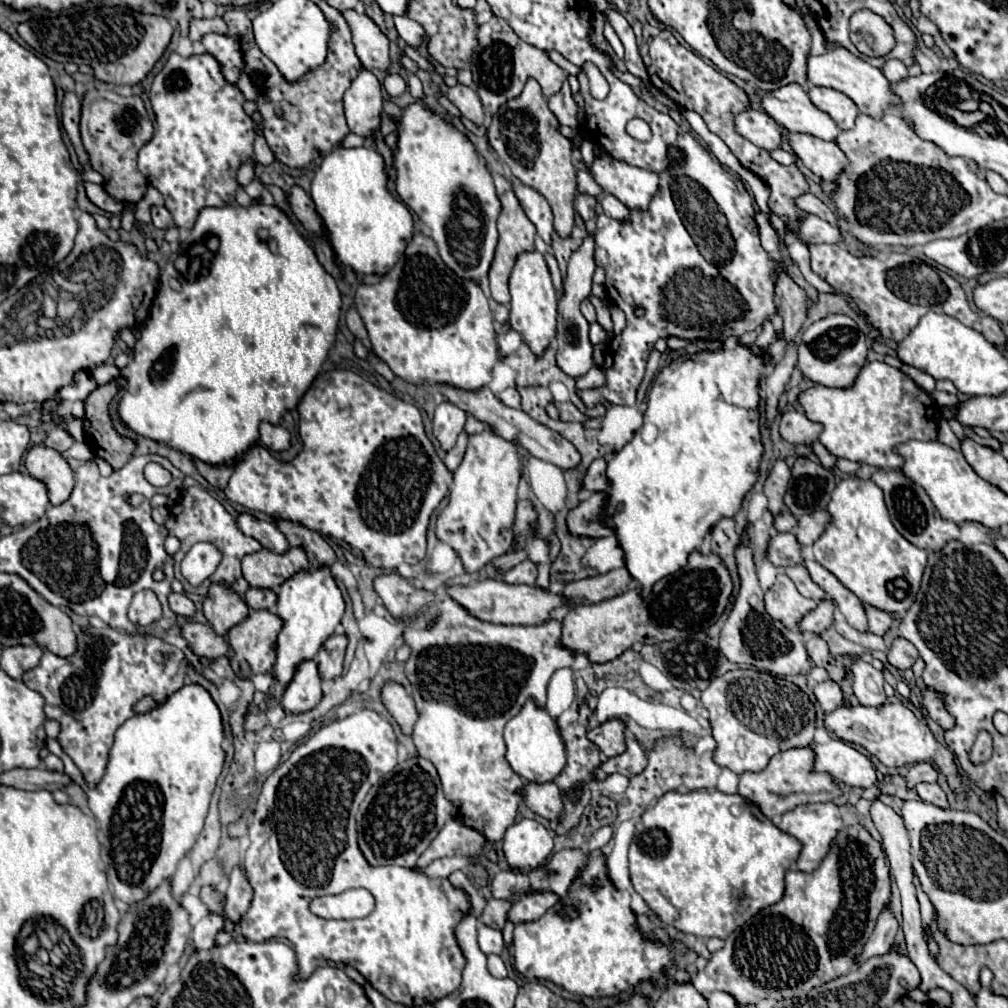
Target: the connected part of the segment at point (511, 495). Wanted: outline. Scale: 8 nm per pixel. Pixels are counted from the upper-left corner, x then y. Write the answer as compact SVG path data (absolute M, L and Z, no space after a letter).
M489 428L481 434L469 436L465 458L453 472L449 502L439 512L435 524L437 538L459 554L465 572L481 570L487 562L511 548L519 476L521 462L513 442L499 438Z

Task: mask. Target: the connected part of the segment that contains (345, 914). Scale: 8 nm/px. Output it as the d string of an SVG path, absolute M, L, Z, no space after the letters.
M355 888L337 896L319 896L309 904L309 908L325 920L355 920L367 916L371 904L371 894L363 888Z

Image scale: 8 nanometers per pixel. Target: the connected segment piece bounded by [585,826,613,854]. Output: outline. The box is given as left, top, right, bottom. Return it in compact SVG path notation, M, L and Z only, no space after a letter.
M611 826L601 828L597 834L593 834L593 838L589 840L589 844L585 844L585 848L589 848L589 852L595 854L597 850L601 850L611 840L611 834L613 834L613 828Z

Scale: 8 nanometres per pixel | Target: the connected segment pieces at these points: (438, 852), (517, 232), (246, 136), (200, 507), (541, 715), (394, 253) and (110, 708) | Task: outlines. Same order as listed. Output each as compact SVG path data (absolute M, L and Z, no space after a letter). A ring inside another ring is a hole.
M449 820L437 838L429 844L429 848L419 856L415 868L425 868L433 860L441 856L453 856L453 854L473 854L477 856L481 846L485 842L485 836L481 832L475 832L473 828L467 828L459 820Z
M507 190L501 198L501 214L497 220L497 230L499 230L499 244L497 244L497 252L495 252L495 260L491 264L489 270L489 288L491 288L491 298L499 304L509 304L509 276L511 270L515 266L515 260L519 254L523 252L533 252L535 250L535 236L537 230L531 224L531 220L525 216L525 212L519 206L519 200L515 198L515 194L511 190Z
M171 54L163 70L153 78L149 98L157 118L157 130L153 138L139 150L139 172L161 192L165 198L165 208L171 212L175 226L181 230L191 230L201 208L235 204L235 196L241 188L237 182L237 170L247 158L253 156L255 124L241 108L241 92L237 86L225 82L221 66L209 54L191 58Z
M191 486L191 488L185 488L185 490L183 490L181 500L175 502L175 504L169 508L169 520L165 522L165 526L167 526L169 534L177 536L179 542L181 542L179 552L173 555L175 578L183 584L185 592L193 592L193 594L199 594L199 596L207 596L209 584L213 584L213 582L219 582L219 584L225 584L227 588L231 588L233 582L241 576L241 560L243 560L243 556L247 556L247 554L251 554L251 552L259 552L259 548L261 548L261 544L259 544L255 538L249 538L249 536L245 536L245 534L239 530L239 526L235 524L235 516L231 516L231 514L221 506L221 502L217 502L217 500L215 500L205 488L201 488L201 486ZM199 540L215 542L215 544L221 548L221 552L223 552L223 562L221 562L221 566L217 568L217 572L215 572L205 584L201 584L201 586L195 588L195 586L191 586L191 584L181 576L180 564L181 558L185 556L185 552L187 552L195 542L199 542Z
M531 700L523 706L523 710L515 718L511 718L505 724L505 746L507 746L505 758L511 770L519 774L525 782L533 784L553 782L565 768L565 744L547 710L535 708Z
M337 148L323 158L319 170L311 182L311 198L317 206L319 216L323 216L323 228L327 228L327 238L335 252L337 264L343 270L353 270L359 276L387 274L399 256L405 252L413 238L413 216L409 208L399 202L387 188L389 174L385 172L385 160L373 148Z
M91 620L89 628L85 628L83 632L77 632L77 640L79 640L79 650L69 658L59 658L45 650L39 666L23 674L23 682L31 690L39 692L45 698L45 716L53 718L61 724L59 744L61 744L63 752L83 772L87 786L95 788L99 784L99 780L103 778L107 754L113 744L115 730L125 720L135 716L133 706L141 698L151 696L157 704L163 704L163 700L167 700L167 696L171 696L171 692L177 692L185 682L187 662L179 648L165 644L159 638L151 638L149 634L131 636L131 634L119 632L115 628L109 628L107 624L103 624L99 620Z

